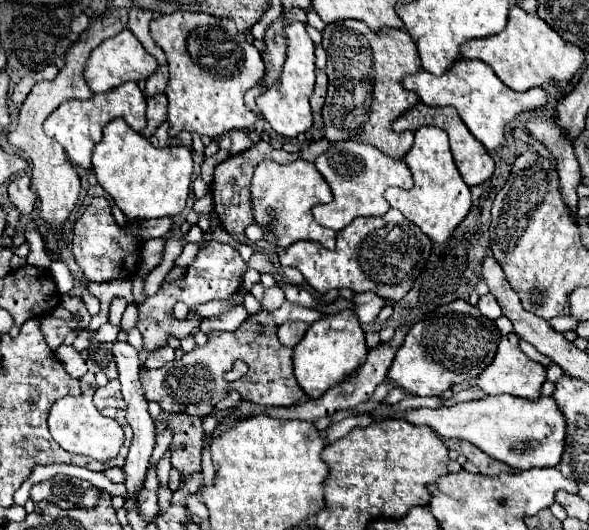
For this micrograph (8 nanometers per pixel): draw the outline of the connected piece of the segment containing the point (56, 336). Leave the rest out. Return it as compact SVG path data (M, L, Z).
M73 314L71 320L61 320L55 316L47 316L41 320L41 330L45 336L45 342L51 346L51 350L57 350L63 344L63 338L69 334L69 330L75 330L79 324L79 316Z

